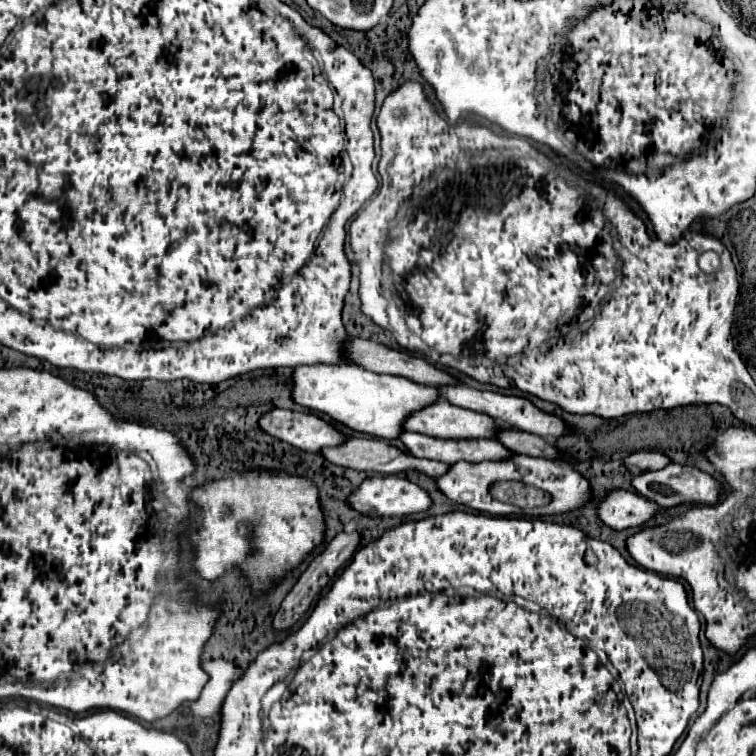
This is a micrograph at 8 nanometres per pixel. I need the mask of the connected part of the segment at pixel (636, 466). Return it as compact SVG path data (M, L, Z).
M638 451L638 453L632 453L624 459L626 467L630 473L638 475L638 473L644 473L644 471L656 471L660 467L666 467L672 463L672 459L664 453L658 453L658 451Z

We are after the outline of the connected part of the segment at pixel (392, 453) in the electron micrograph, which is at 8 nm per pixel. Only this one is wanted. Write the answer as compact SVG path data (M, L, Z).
M354 437L348 439L344 445L340 447L330 447L330 449L322 449L322 455L334 463L334 465L342 465L342 467L350 467L356 471L364 471L364 473L382 473L382 475L394 475L400 471L420 471L432 479L438 479L438 475L444 475L444 471L448 471L450 463L444 461L432 461L432 459L416 459L414 455L402 451L400 447L384 441L384 439L366 439L366 437Z

